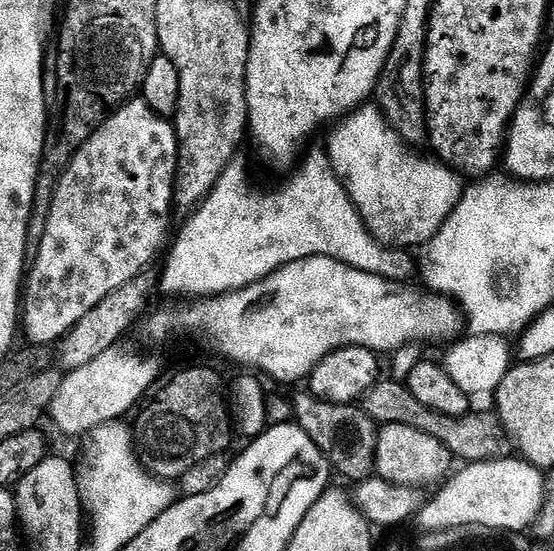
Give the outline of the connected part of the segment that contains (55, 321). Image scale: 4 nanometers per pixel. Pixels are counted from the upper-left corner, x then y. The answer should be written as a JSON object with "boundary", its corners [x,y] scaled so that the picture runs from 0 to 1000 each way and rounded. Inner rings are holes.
{"boundary":[[[238,178],[224,187],[231,189],[220,191],[211,203],[208,198],[190,218],[188,227],[150,256],[153,261],[132,279],[123,307],[110,316],[108,328],[103,330],[101,343],[94,348],[94,365],[87,370],[87,394],[79,399],[79,423],[72,428],[72,445],[67,450],[63,445],[61,463],[56,466],[54,485],[47,494],[47,514],[40,523],[40,603],[42,608],[43,603],[51,608],[49,623],[52,626],[99,626],[101,619],[117,610],[126,597],[141,592],[141,584],[148,584],[148,577],[155,577],[155,570],[162,570],[162,563],[170,563],[170,555],[177,555],[177,548],[184,548],[184,541],[206,534],[206,526],[227,519],[227,512],[255,499],[265,488],[260,485],[273,472],[283,468],[300,439],[303,428],[301,392],[303,383],[312,383],[314,377],[319,287],[323,283],[316,227],[298,212],[283,211],[282,205],[269,200],[258,180]]]}

